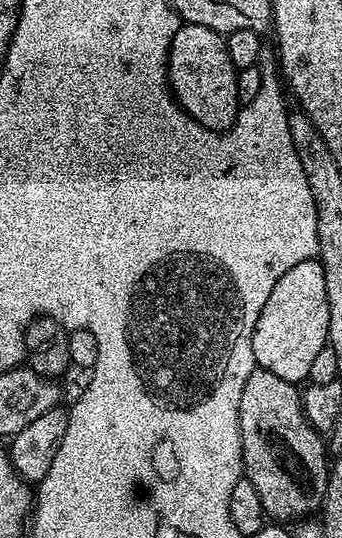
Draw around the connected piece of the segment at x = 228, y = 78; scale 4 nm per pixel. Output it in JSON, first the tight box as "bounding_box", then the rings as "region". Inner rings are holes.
{"bounding_box":[166,23,240,132],"region":[[[179,23],[176,34],[170,39],[170,58],[166,61],[166,74],[174,99],[193,120],[200,122],[205,128],[210,128],[213,132],[225,132],[238,119],[240,115],[236,94],[238,69],[232,66],[232,58],[228,58],[228,46],[223,33],[208,30],[208,26]]]}

